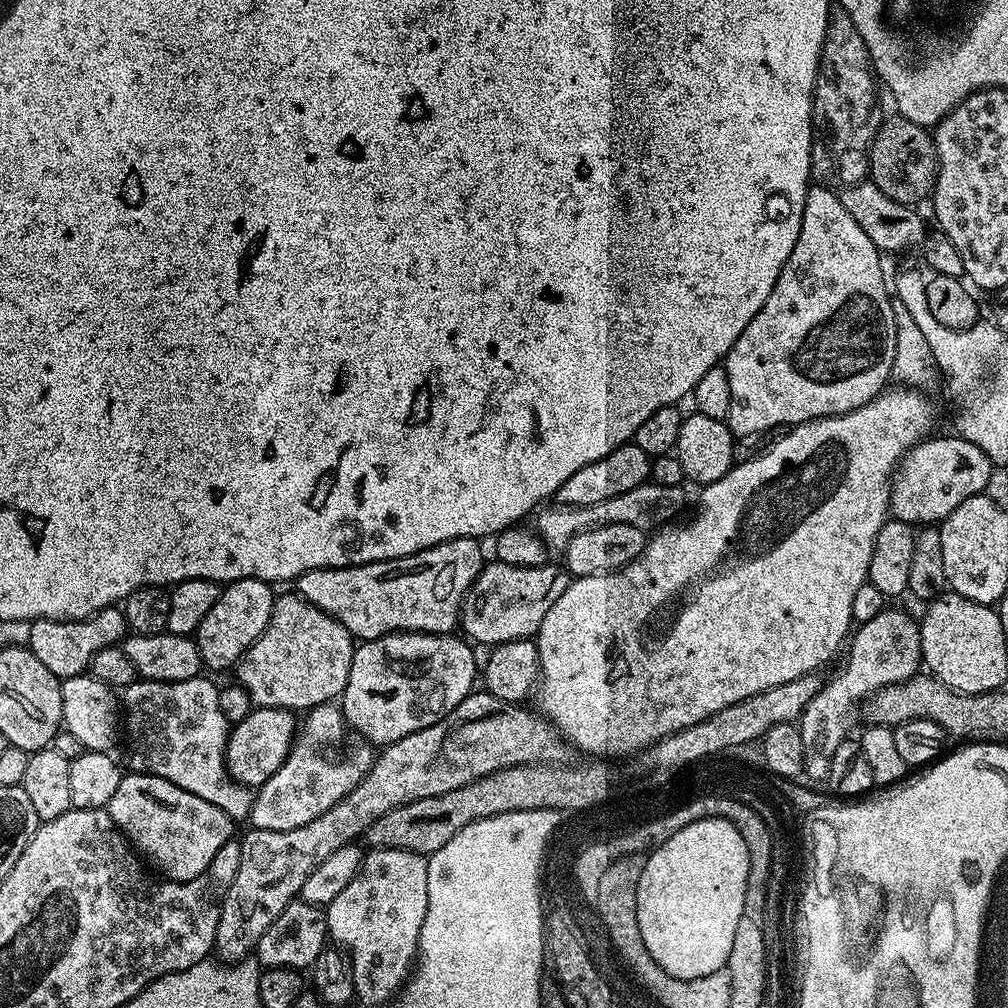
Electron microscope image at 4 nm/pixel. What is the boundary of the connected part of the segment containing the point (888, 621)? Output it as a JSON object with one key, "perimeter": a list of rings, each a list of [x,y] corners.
{"perimeter":[[[892,606],[885,607],[878,618],[870,618],[870,622],[855,629],[847,652],[844,665],[829,680],[823,681],[819,694],[812,699],[810,706],[806,706],[798,721],[801,742],[805,746],[804,771],[821,782],[828,779],[828,764],[832,761],[834,750],[838,750],[838,746],[853,735],[852,727],[856,724],[856,716],[858,720],[858,709],[868,697],[880,688],[900,684],[921,671],[924,650],[917,617],[899,612]]]}

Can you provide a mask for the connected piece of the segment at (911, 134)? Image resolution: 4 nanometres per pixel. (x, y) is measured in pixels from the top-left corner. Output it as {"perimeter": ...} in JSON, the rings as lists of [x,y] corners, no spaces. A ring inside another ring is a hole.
{"perimeter":[[[903,118],[879,125],[878,135],[870,153],[870,180],[900,204],[915,205],[936,187],[936,142],[933,133]]]}

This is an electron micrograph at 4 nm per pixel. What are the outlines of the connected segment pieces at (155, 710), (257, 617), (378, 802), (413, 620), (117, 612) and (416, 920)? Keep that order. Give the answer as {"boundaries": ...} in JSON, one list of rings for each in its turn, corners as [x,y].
{"boundaries":[[[[203,675],[182,682],[136,678],[131,685],[123,689],[122,732],[124,736],[128,735],[128,767],[126,764],[126,768],[129,773],[148,773],[164,778],[180,786],[182,790],[212,802],[234,822],[247,821],[252,814],[254,792],[245,784],[233,780],[228,772],[228,765],[224,763],[230,725],[222,714],[222,706],[218,706],[220,688],[204,679]]],[[[233,580],[221,591],[210,614],[202,618],[204,649],[200,657],[204,668],[228,668],[239,664],[250,646],[266,630],[272,617],[273,585],[267,580]]],[[[474,690],[465,700],[458,702],[456,709],[446,714],[446,718],[434,722],[434,726],[426,726],[426,730],[406,734],[406,738],[387,745],[381,751],[384,753],[375,757],[368,777],[353,792],[346,794],[342,802],[326,810],[326,814],[314,818],[314,822],[306,822],[306,826],[298,826],[298,830],[258,830],[249,827],[248,833],[238,840],[242,862],[238,862],[238,872],[223,900],[216,931],[215,955],[224,962],[249,959],[274,918],[278,918],[278,914],[286,910],[291,900],[299,897],[306,878],[310,878],[310,874],[314,874],[314,870],[318,870],[318,866],[322,866],[322,862],[326,862],[330,854],[359,841],[359,836],[361,839],[367,828],[375,820],[382,818],[382,814],[390,814],[390,810],[406,806],[410,802],[418,802],[422,798],[434,798],[434,794],[450,794],[450,790],[458,790],[458,786],[466,786],[478,778],[486,778],[486,774],[494,774],[512,766],[565,763],[569,759],[568,741],[547,718],[535,711],[527,712],[526,709],[527,707],[518,704],[502,702],[502,698],[494,698],[494,694],[489,692]]],[[[463,536],[462,538],[447,540],[433,548],[427,548],[421,552],[416,552],[412,556],[403,556],[397,560],[379,560],[373,564],[355,564],[353,568],[319,568],[318,570],[310,570],[306,574],[296,577],[294,587],[296,587],[295,591],[303,600],[318,606],[318,610],[322,610],[326,614],[330,614],[338,622],[342,622],[342,626],[346,626],[349,634],[360,642],[382,638],[390,632],[429,632],[439,636],[452,634],[457,631],[460,622],[460,610],[464,607],[464,598],[472,589],[472,583],[478,578],[478,574],[486,563],[486,557],[484,557],[483,550],[480,549],[480,544],[481,541],[479,539]]],[[[113,606],[103,608],[87,620],[33,620],[30,626],[28,649],[61,681],[71,676],[83,676],[91,669],[92,660],[100,650],[119,645],[129,635],[130,629],[123,611]]],[[[374,848],[363,857],[358,874],[328,905],[328,935],[352,963],[355,999],[364,1004],[384,1004],[408,983],[420,951],[422,924],[428,909],[428,862],[419,852],[401,848]]]]}

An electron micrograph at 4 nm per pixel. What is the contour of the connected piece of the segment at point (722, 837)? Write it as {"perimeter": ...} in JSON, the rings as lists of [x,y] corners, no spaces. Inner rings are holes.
{"perimeter":[[[706,818],[698,822],[690,822],[690,826],[678,830],[678,834],[674,834],[670,838],[659,841],[653,848],[656,849],[646,856],[644,869],[640,871],[638,880],[638,923],[648,924],[648,948],[656,951],[656,956],[664,956],[664,960],[668,960],[668,964],[672,964],[672,972],[696,972],[698,964],[700,964],[700,972],[704,972],[704,966],[710,970],[712,964],[716,964],[720,960],[720,956],[724,956],[728,952],[728,932],[734,931],[734,924],[743,918],[748,879],[752,876],[752,855],[746,838],[740,833],[739,826],[734,822],[722,818]]]}

